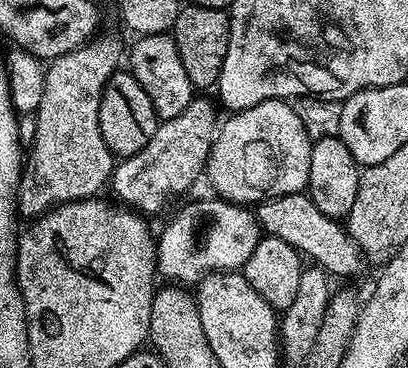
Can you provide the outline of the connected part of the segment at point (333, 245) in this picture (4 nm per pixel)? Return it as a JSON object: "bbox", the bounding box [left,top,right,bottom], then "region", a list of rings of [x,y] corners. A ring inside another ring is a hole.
{"bbox":[254,194,362,276],"region":[[[307,194],[283,195],[277,199],[266,199],[255,208],[254,214],[265,236],[286,241],[301,256],[308,255],[329,276],[352,275],[362,264],[362,253],[356,243],[349,238],[347,230],[337,220],[318,213]]]}

